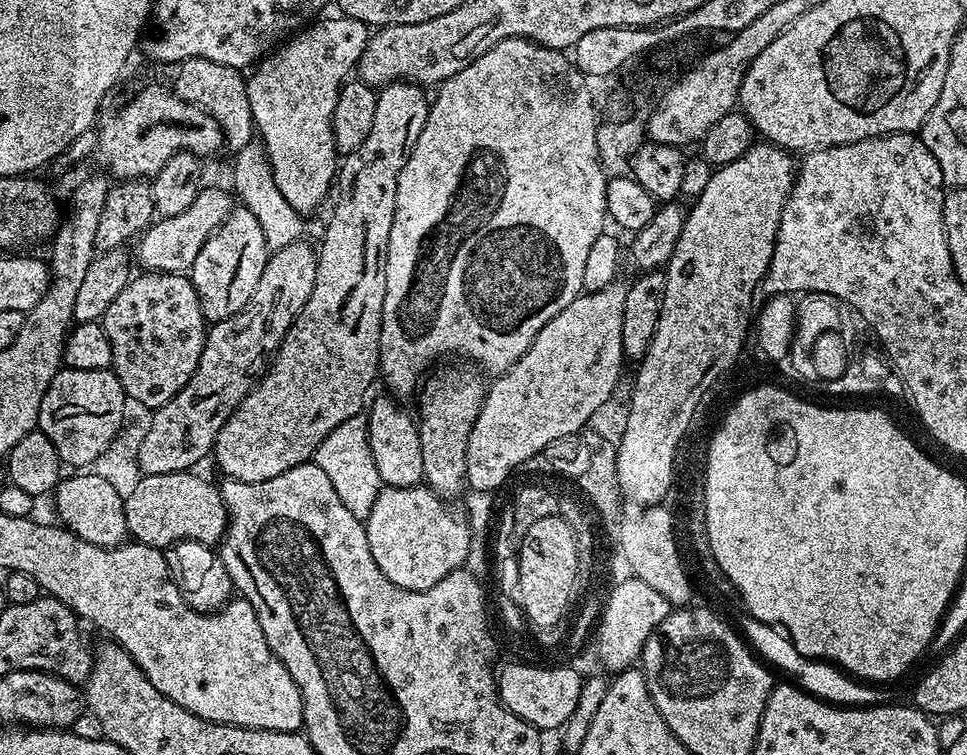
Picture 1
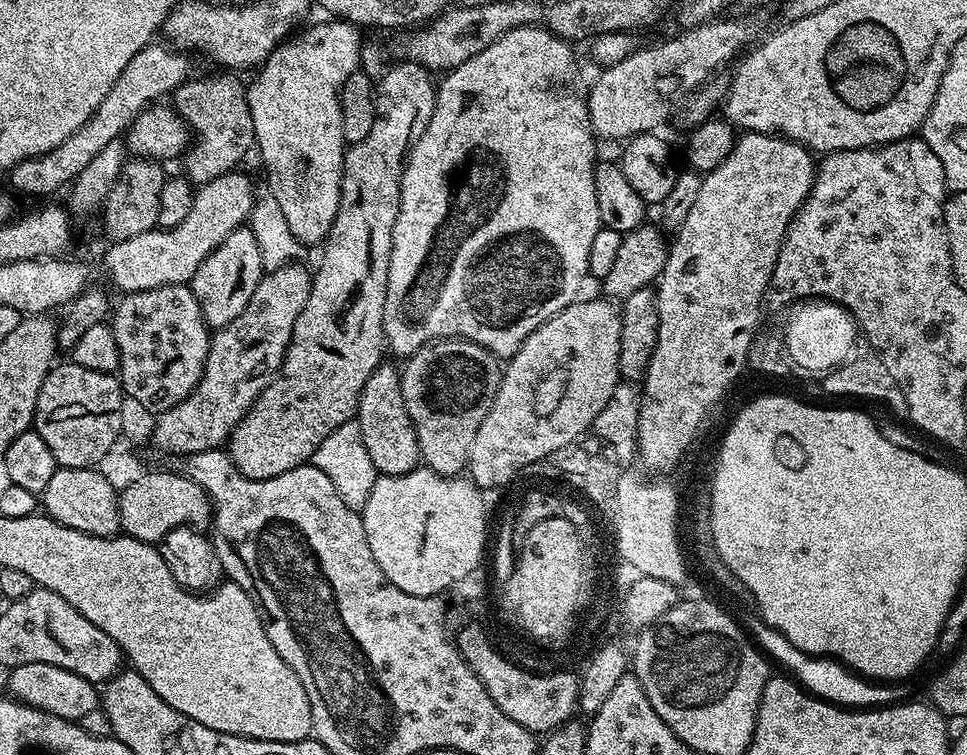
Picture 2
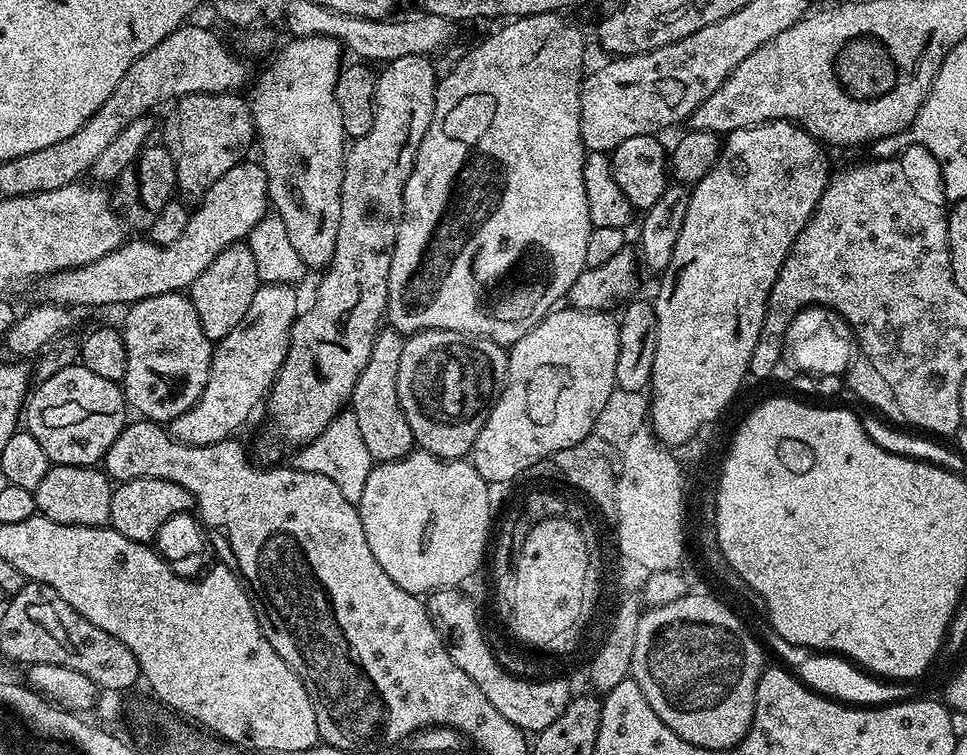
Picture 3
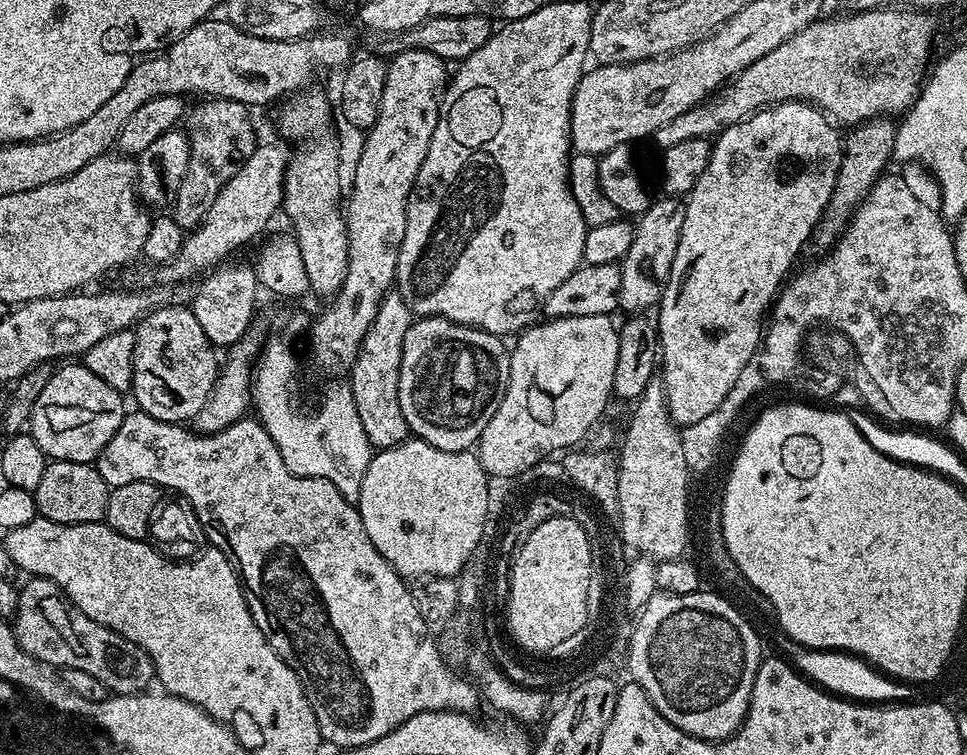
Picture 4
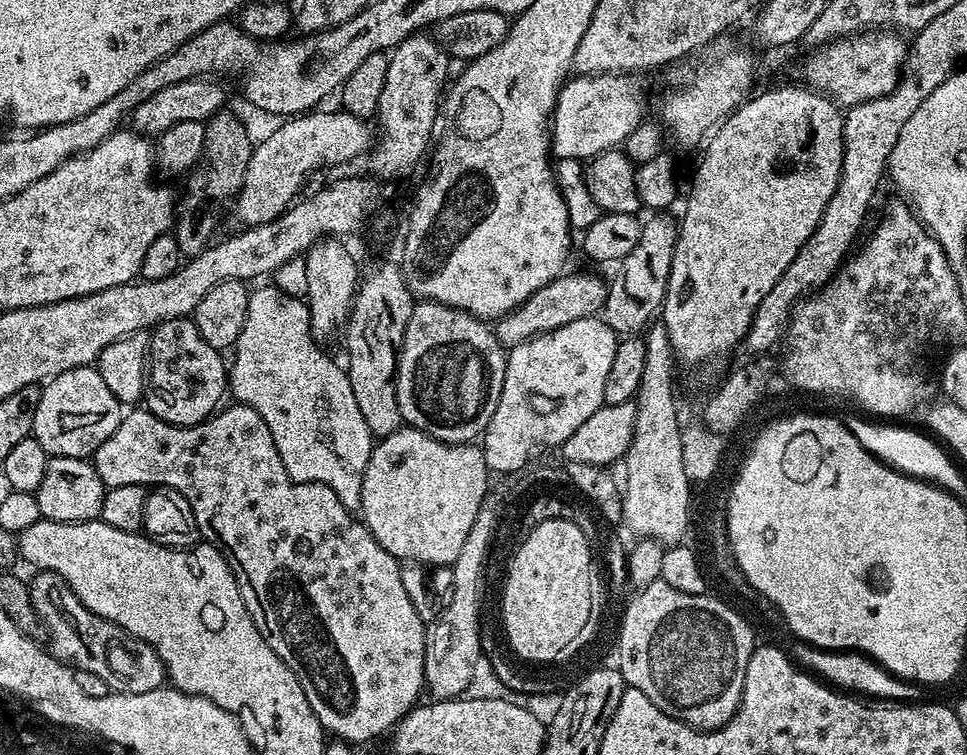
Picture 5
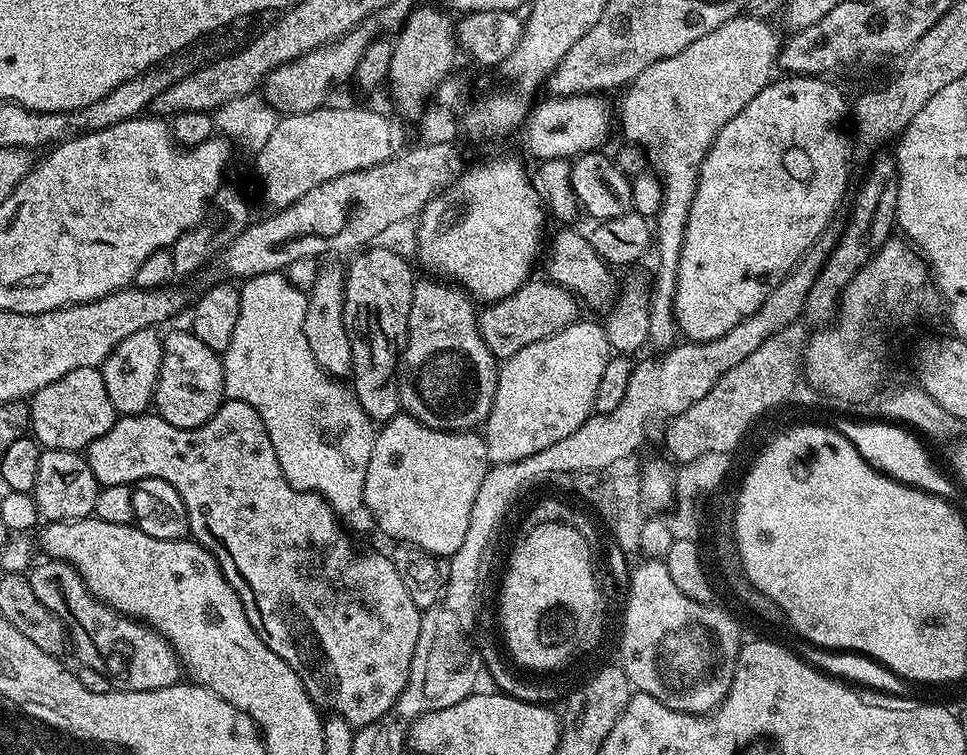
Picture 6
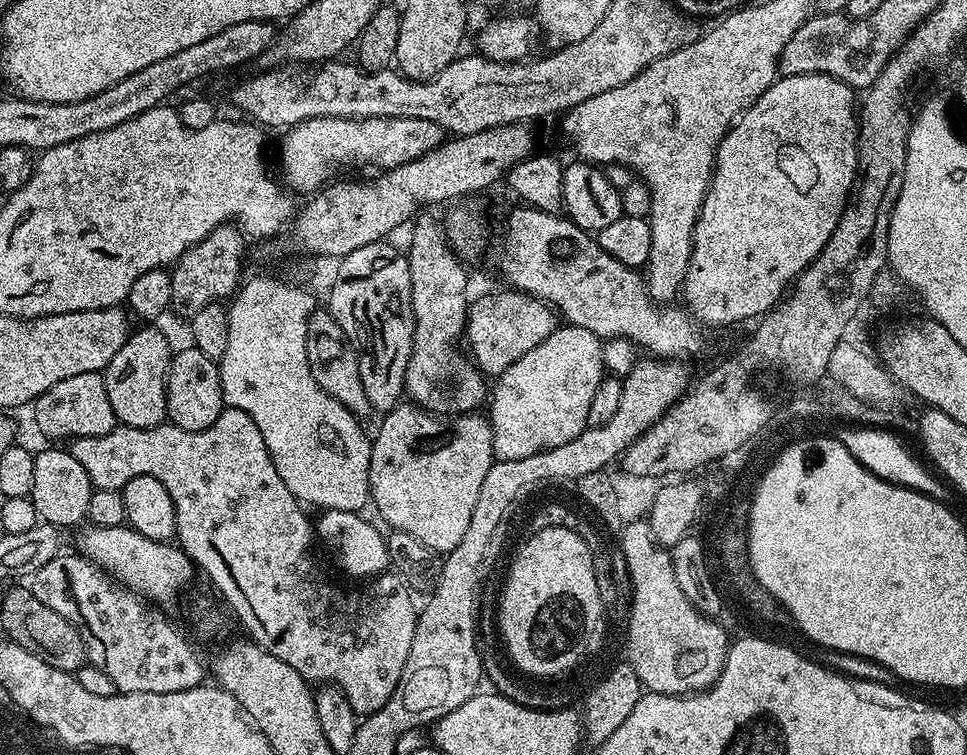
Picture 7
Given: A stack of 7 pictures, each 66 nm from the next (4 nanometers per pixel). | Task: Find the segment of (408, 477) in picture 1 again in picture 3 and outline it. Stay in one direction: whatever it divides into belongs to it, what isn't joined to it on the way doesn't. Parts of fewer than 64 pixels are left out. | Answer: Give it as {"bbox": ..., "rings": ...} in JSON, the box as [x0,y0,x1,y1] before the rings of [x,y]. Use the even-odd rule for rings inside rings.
{"bbox":[350,326,414,461],"rings":[[[388,326],[376,333],[376,341],[370,350],[370,362],[358,378],[352,391],[350,411],[358,418],[358,427],[366,441],[366,450],[370,450],[373,461],[400,460],[413,451],[414,441],[410,422],[402,414],[398,402],[398,362],[402,362],[402,350],[405,337],[395,328]]]}

